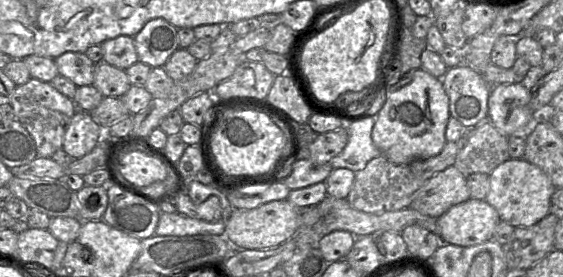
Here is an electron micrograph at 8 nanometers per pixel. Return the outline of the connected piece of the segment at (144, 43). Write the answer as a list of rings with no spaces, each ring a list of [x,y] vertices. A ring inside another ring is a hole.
[[[162,18],[149,20],[133,38],[138,61],[151,68],[163,67],[179,48],[177,28]]]

